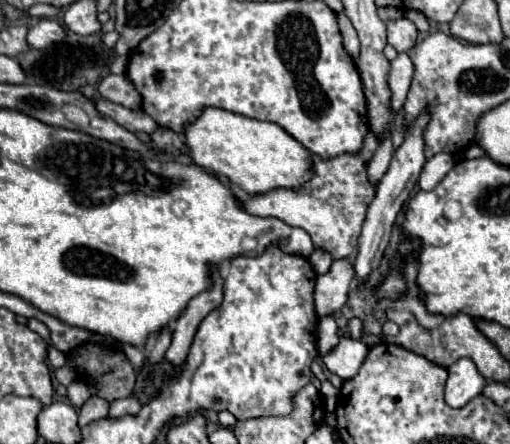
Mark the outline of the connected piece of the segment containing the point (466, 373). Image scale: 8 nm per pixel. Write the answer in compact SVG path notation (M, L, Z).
M459 359L451 367L447 367L447 371L449 371L449 377L445 385L445 401L449 407L455 407L455 409L467 405L473 397L477 397L487 383L479 375L471 359Z

